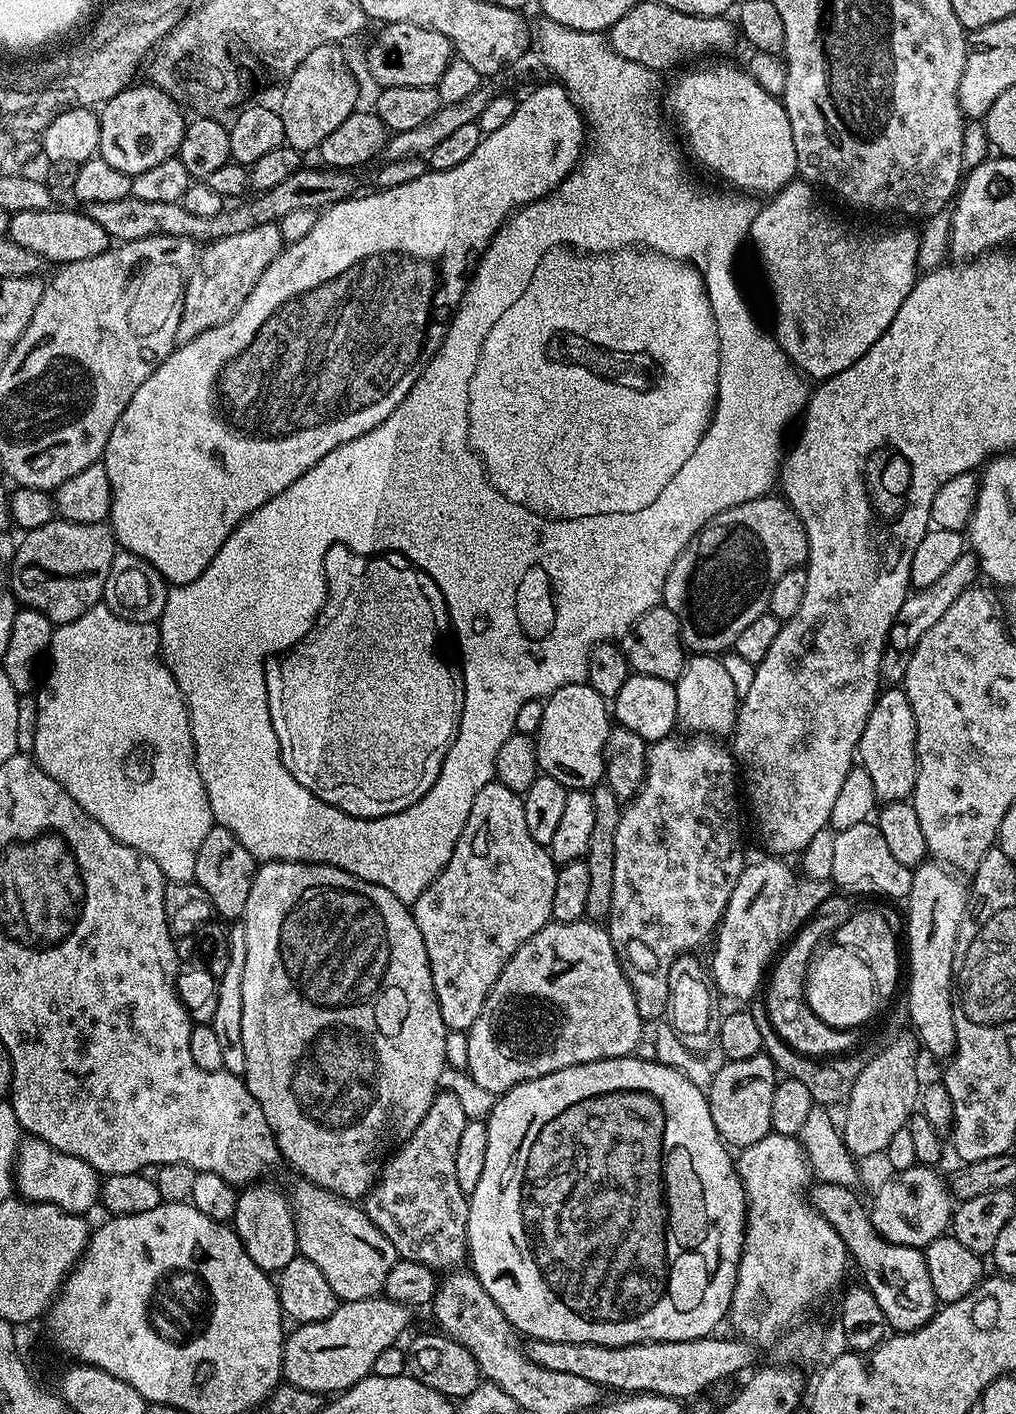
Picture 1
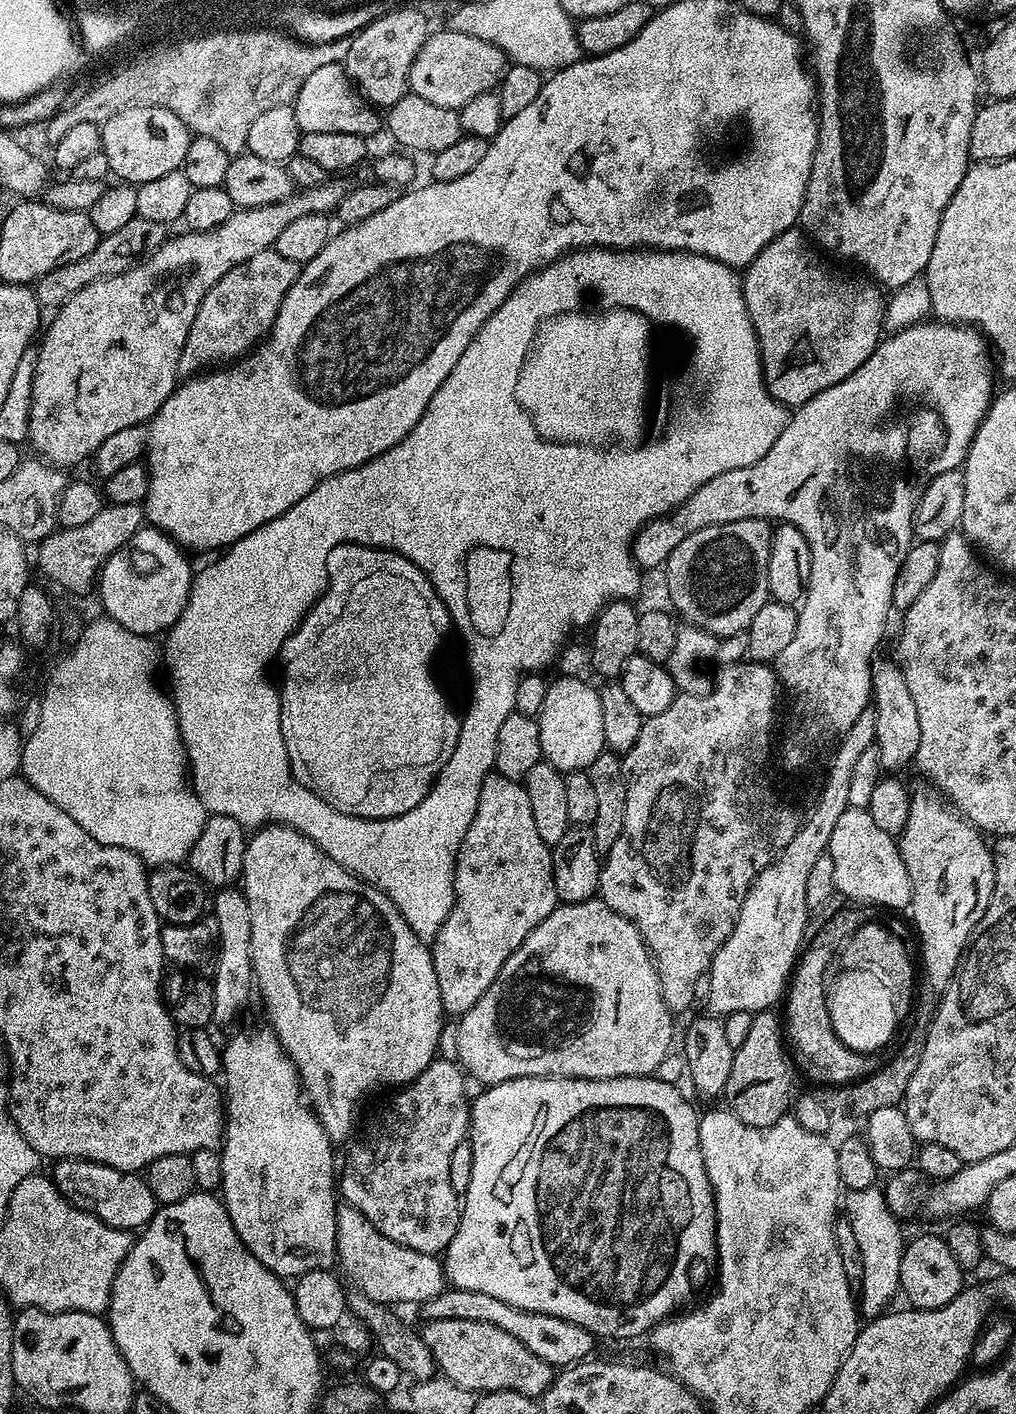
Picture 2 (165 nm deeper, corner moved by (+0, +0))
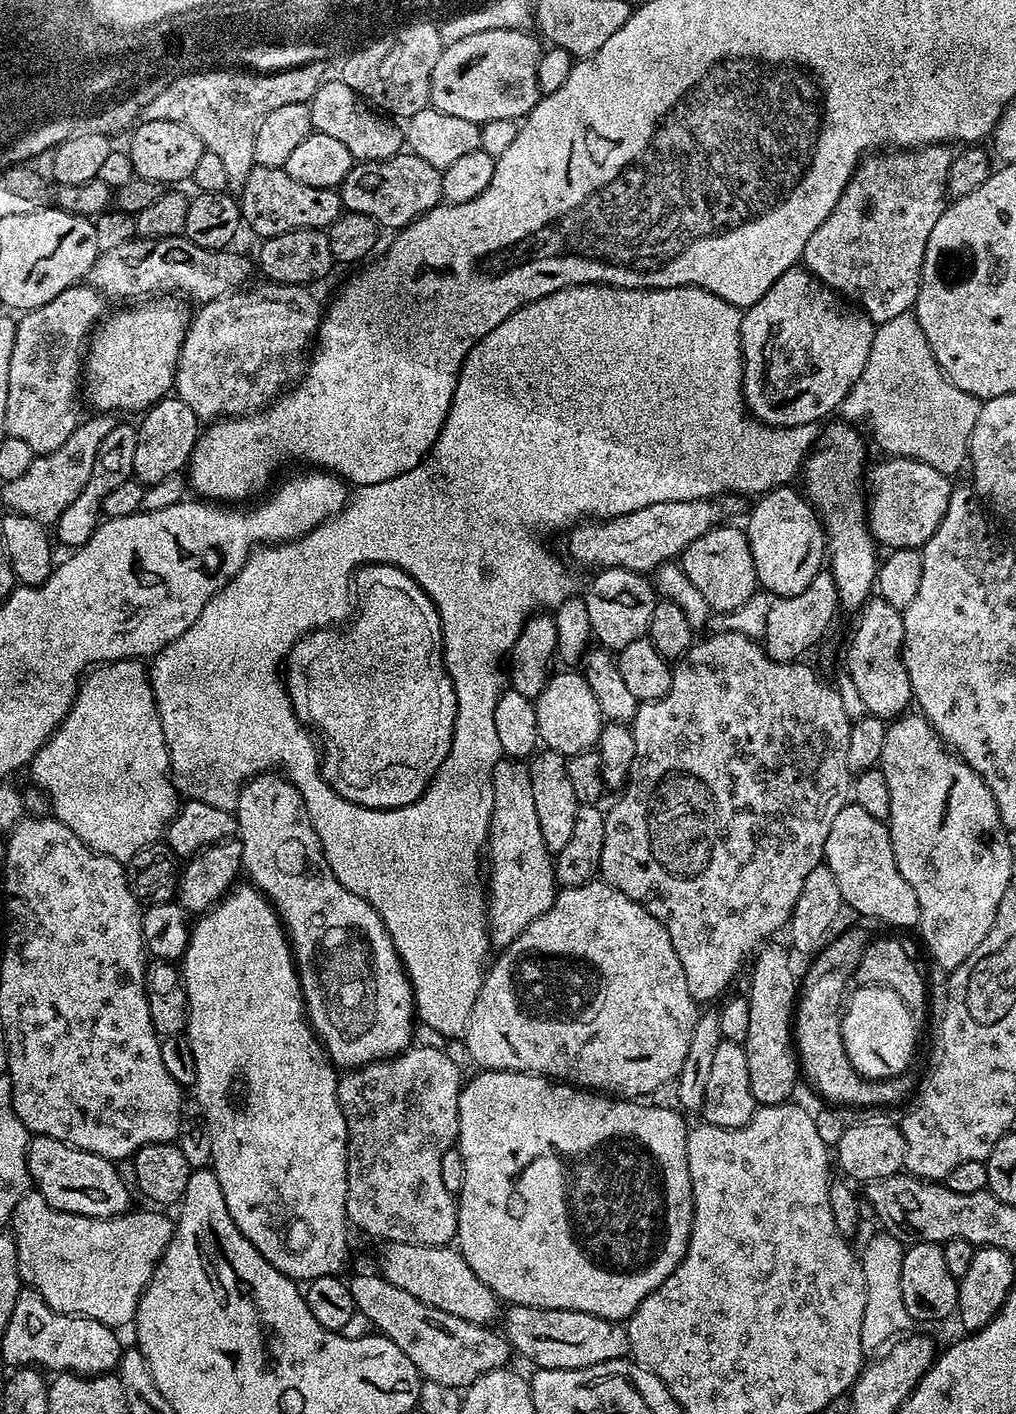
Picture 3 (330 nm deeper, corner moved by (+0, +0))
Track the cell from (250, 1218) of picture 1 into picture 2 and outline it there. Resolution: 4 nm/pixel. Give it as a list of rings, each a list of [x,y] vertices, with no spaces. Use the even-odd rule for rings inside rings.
[[[271,1027],[248,1028],[245,1032],[236,1032],[222,1048],[222,1095],[224,1097],[224,1139],[219,1149],[222,1162],[222,1182],[219,1191],[222,1193],[224,1209],[230,1214],[230,1222],[234,1222],[234,1230],[238,1230],[238,1238],[266,1266],[281,1278],[295,1278],[306,1274],[310,1270],[319,1268],[331,1269],[337,1263],[336,1255],[336,1210],[338,1207],[338,1176],[332,1172],[332,1148],[333,1141],[329,1140],[320,1125],[316,1113],[312,1111],[300,1086],[300,1075],[296,1073],[296,1067],[291,1058],[284,1052],[284,1048],[278,1042],[278,1038],[272,1033]]]

